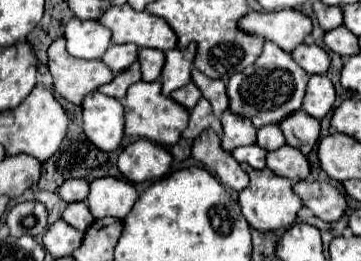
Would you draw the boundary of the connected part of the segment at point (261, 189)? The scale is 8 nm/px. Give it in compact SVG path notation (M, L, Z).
M245 168L245 172L249 174L251 182L243 192L239 192L237 202L239 202L241 212L243 212L245 220L249 222L249 226L259 232L273 232L279 228L293 226L297 212L303 208L301 198L295 196L295 192L293 192L293 184L289 180L277 176L275 172L269 172L269 168L263 168L263 170Z

